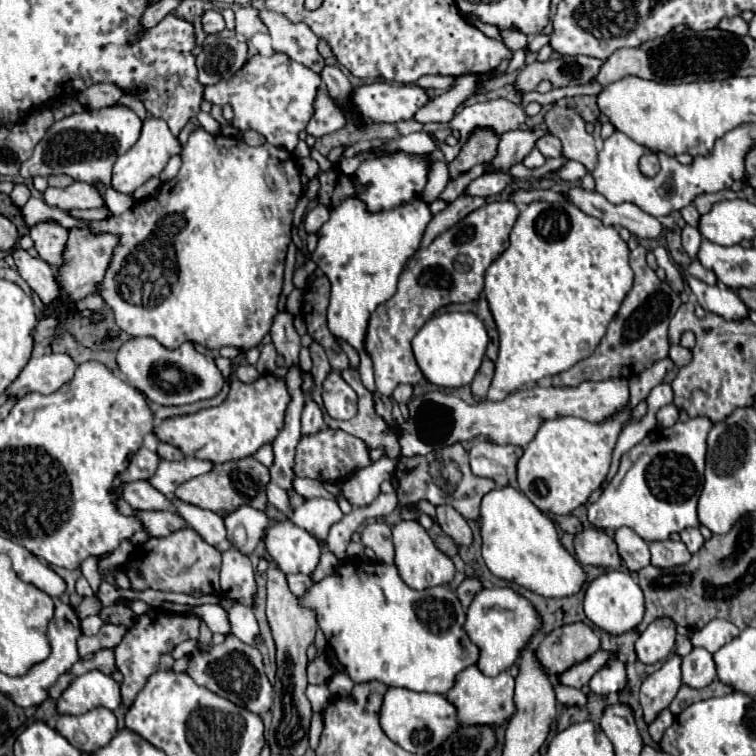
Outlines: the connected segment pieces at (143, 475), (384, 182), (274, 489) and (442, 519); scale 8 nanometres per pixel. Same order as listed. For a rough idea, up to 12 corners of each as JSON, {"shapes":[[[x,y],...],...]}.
{"shapes":[[[147,448],[131,456],[115,478],[111,492],[125,482],[147,480],[159,466],[159,456]],[[427,156],[365,160],[355,180],[369,210],[391,210],[423,192]],[[277,484],[267,486],[269,504],[291,512],[289,496]],[[449,504],[437,506],[437,524],[459,546],[473,536],[467,520]]]}

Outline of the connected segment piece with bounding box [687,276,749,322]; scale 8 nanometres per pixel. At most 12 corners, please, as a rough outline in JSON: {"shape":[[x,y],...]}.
{"shape":[[691,276],[699,306],[725,320],[749,318],[747,306],[723,284],[709,286]]}

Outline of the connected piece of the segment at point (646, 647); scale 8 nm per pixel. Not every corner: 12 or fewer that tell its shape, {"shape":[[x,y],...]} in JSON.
{"shape":[[651,622],[635,642],[643,664],[665,660],[675,650],[675,624]]}

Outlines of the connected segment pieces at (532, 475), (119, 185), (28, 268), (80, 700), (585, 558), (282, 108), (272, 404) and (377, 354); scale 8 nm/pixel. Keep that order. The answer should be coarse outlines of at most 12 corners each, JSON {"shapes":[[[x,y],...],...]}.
{"shapes":[[[671,358],[629,379],[626,411],[541,424],[517,462],[519,490],[557,516],[609,472],[633,409]],[[161,118],[145,120],[141,138],[113,166],[113,186],[135,192],[181,154]],[[23,248],[13,250],[21,278],[45,304],[61,296],[55,270]],[[99,670],[77,676],[57,712],[79,716],[121,704],[119,684]],[[597,528],[575,536],[581,564],[621,568],[615,540]],[[285,54],[205,86],[235,130],[293,152],[321,76]],[[233,380],[219,406],[171,416],[153,434],[223,464],[275,440],[287,386]],[[487,202],[419,248],[371,314],[365,350],[389,398],[423,380],[413,336],[479,300],[519,210]]]}

